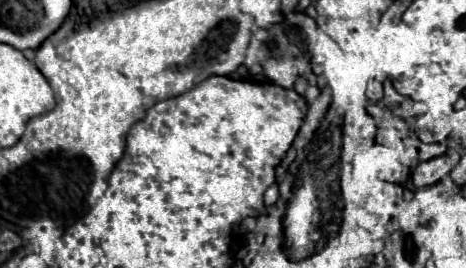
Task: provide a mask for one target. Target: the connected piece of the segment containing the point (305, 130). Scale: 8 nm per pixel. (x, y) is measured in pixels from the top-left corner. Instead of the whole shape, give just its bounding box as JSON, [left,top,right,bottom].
[299,87,331,139]

